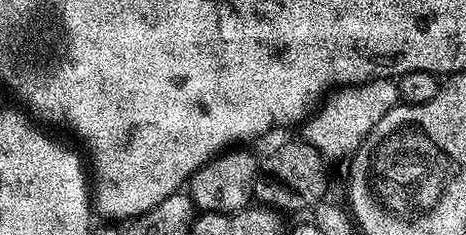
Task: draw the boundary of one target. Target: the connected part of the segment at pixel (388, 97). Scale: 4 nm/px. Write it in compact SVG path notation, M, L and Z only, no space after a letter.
M373 78L360 85L348 85L332 91L318 110L304 123L301 132L304 140L316 147L318 144L361 145L371 128L399 102L396 83L384 78Z

